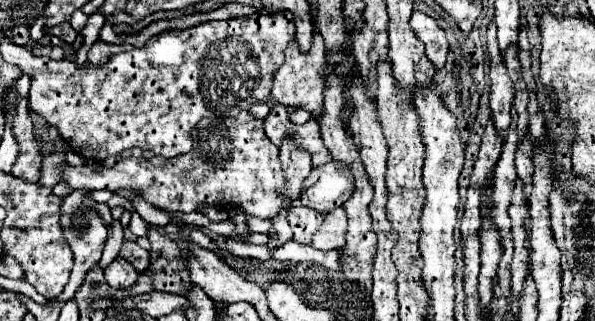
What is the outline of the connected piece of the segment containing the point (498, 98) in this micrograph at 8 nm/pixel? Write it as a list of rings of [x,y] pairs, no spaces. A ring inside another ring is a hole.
[[[494,22],[488,24],[486,32],[488,40],[488,54],[490,54],[490,82],[492,82],[492,92],[490,92],[490,110],[494,124],[500,134],[506,134],[510,126],[510,108],[512,108],[512,98],[514,98],[514,82],[510,80],[508,68],[502,60],[498,42],[496,42],[496,26]]]

